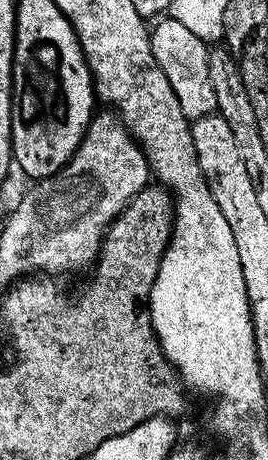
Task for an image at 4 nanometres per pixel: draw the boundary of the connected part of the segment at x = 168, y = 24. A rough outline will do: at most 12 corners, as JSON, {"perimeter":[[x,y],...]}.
{"perimeter":[[161,18],[149,41],[183,114],[214,115],[209,48]]}

